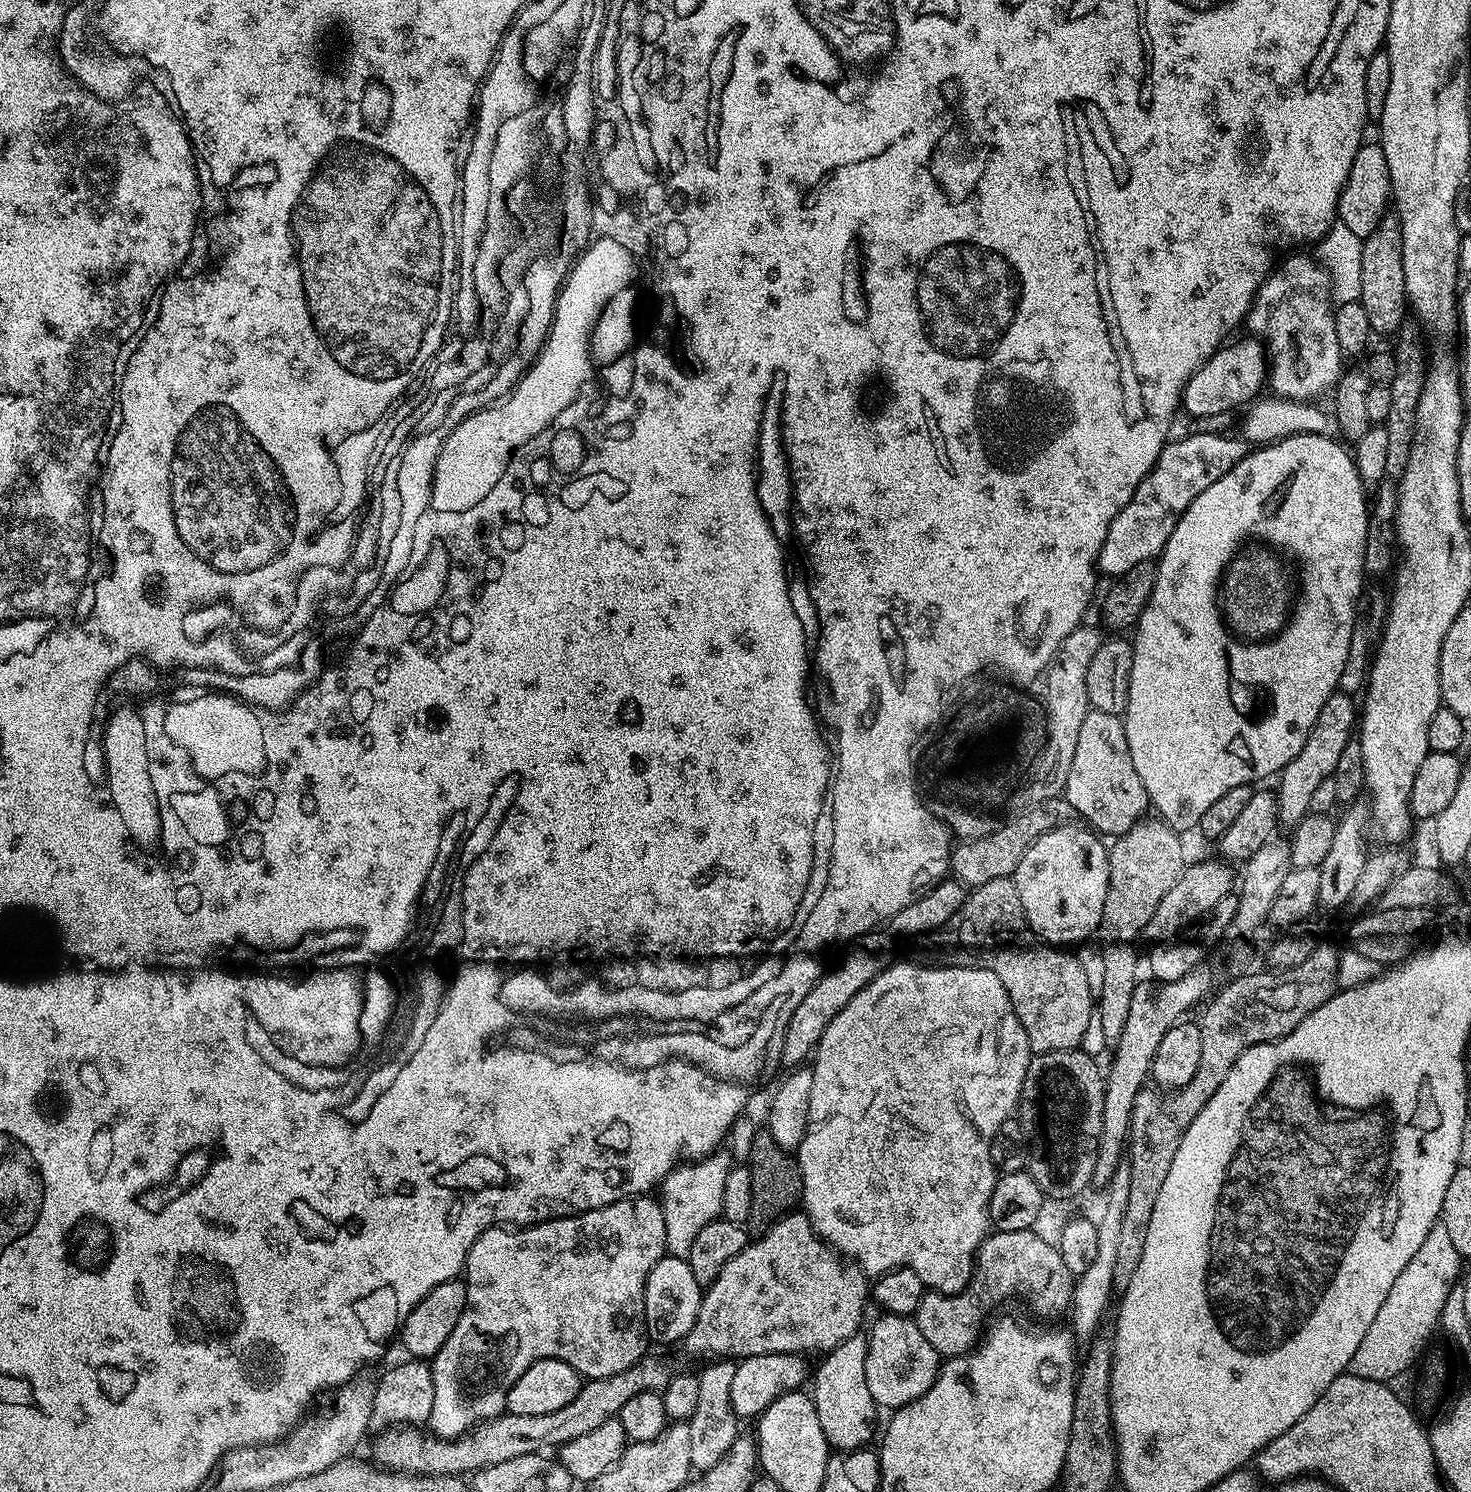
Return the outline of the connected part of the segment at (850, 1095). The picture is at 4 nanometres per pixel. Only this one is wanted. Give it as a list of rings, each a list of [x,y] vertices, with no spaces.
[[[896,964],[892,969],[889,967],[876,980],[870,981],[861,992],[854,994],[849,1004],[826,1026],[820,1042],[815,1048],[814,1059],[810,1064],[813,1070],[814,1087],[811,1089],[808,1132],[800,1139],[798,1149],[800,1173],[802,1174],[802,1182],[804,1183],[802,1204],[809,1218],[812,1219],[816,1232],[823,1237],[824,1241],[827,1244],[831,1244],[841,1256],[859,1264],[869,1277],[882,1276],[885,1272],[892,1271],[893,1268],[909,1268],[910,1270],[914,1270],[914,1274],[918,1274],[918,1278],[922,1278],[925,1289],[940,1292],[963,1292],[964,1287],[972,1280],[976,1251],[980,1249],[980,1244],[990,1232],[988,1207],[990,1206],[990,1198],[994,1194],[994,1186],[998,1179],[998,1169],[992,1160],[992,1140],[996,1136],[998,1129],[1009,1120],[1013,1113],[1015,1113],[1012,1111],[1018,1108],[1020,1104],[1022,1082],[1026,1078],[1028,1062],[1033,1059],[1034,1053],[1032,1047],[1028,1044],[1026,1030],[1022,1026],[1022,1022],[1018,1022],[1018,1014],[1014,1014],[1014,1006],[1006,994],[1006,986],[1002,986],[1002,982],[998,979],[998,974],[994,974],[990,970],[978,968],[931,967],[923,968],[920,964]]]

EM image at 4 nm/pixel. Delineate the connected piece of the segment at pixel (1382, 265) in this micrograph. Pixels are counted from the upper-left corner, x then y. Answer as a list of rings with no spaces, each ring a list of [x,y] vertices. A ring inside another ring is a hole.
[[[1386,214],[1369,236],[1363,237],[1362,246],[1362,288],[1360,304],[1370,318],[1373,333],[1397,333],[1405,323],[1404,311],[1409,311],[1408,291],[1406,290],[1406,270],[1404,269],[1404,243],[1402,226],[1396,214]]]

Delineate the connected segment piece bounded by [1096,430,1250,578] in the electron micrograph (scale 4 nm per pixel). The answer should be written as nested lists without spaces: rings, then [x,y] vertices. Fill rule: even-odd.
[[[1196,430],[1193,436],[1184,436],[1181,440],[1173,439],[1164,445],[1156,464],[1142,478],[1138,490],[1122,506],[1122,510],[1110,522],[1110,530],[1106,530],[1106,542],[1102,542],[1102,550],[1096,559],[1097,569],[1108,578],[1125,576],[1134,566],[1155,561],[1163,552],[1174,526],[1178,526],[1178,518],[1222,474],[1230,471],[1243,456],[1250,451],[1250,444],[1243,438],[1235,438],[1231,434]]]

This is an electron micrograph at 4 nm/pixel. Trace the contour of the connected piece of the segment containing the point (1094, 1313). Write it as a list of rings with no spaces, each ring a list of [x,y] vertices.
[[[1126,1162],[1117,1165],[1106,1191],[1108,1191],[1108,1201],[1104,1204],[1104,1213],[1096,1220],[1098,1254],[1094,1258],[1093,1264],[1075,1281],[1072,1290],[1070,1308],[1072,1325],[1070,1328],[1077,1337],[1088,1336],[1087,1338],[1092,1338],[1097,1335],[1098,1329],[1096,1327],[1099,1326],[1100,1318],[1108,1306],[1111,1292],[1114,1292],[1113,1274],[1118,1262],[1118,1241],[1122,1230],[1122,1217],[1126,1215],[1126,1198],[1130,1198],[1130,1166]]]

